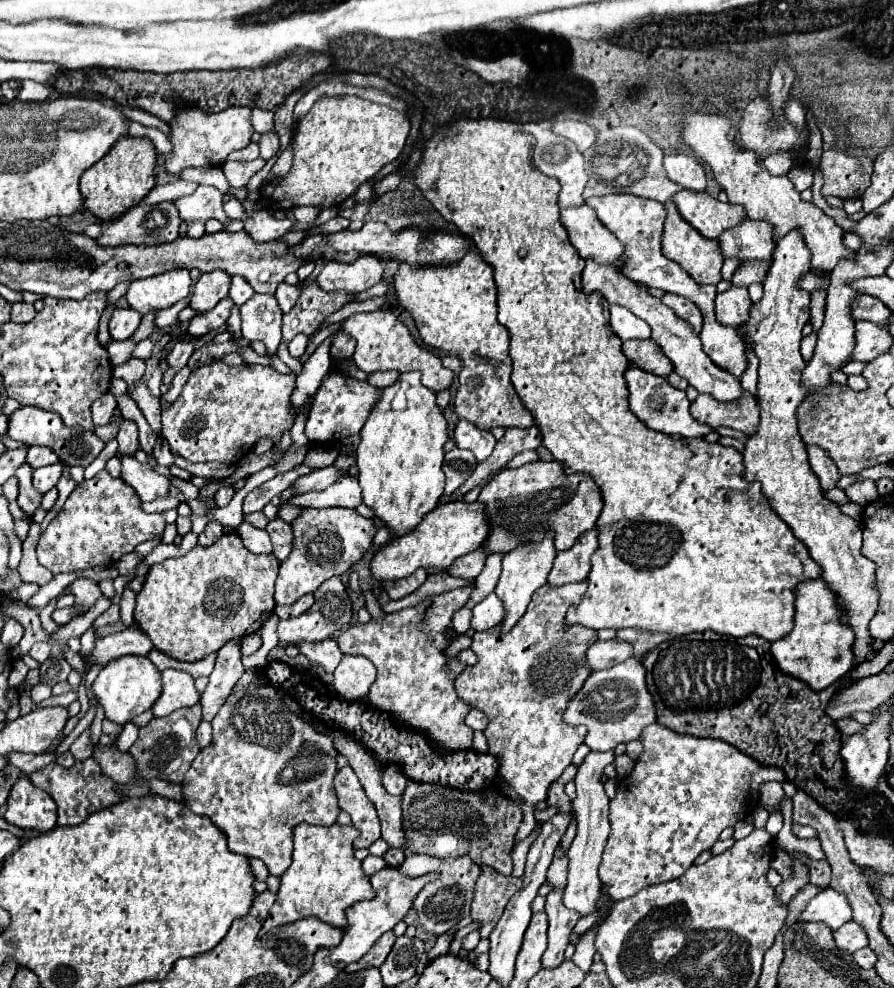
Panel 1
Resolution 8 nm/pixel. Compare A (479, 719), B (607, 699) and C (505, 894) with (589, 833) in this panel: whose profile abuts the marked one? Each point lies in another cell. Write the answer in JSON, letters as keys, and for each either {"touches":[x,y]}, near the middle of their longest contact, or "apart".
{"A":"apart","B":{"touches":[602,751]},"C":"apart"}

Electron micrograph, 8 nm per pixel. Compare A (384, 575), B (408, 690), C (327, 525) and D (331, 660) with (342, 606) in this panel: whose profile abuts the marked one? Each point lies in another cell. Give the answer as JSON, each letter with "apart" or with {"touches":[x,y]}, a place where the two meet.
{"A":"apart","B":{"touches":[342,630]},"C":{"touches":[325,581]},"D":{"touches":[316,641]}}

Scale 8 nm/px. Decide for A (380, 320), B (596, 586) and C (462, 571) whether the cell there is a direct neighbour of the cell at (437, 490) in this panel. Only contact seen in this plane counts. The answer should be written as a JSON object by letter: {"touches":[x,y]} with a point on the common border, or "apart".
{"A":{"touches":[421,379]},"B":"apart","C":"apart"}

